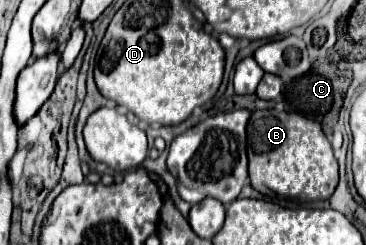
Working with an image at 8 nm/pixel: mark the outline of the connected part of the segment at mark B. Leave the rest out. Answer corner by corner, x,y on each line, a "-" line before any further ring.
252,111
248,121
248,173
252,187
262,195
284,195
306,201
328,199
338,183
338,163
320,123
298,113

